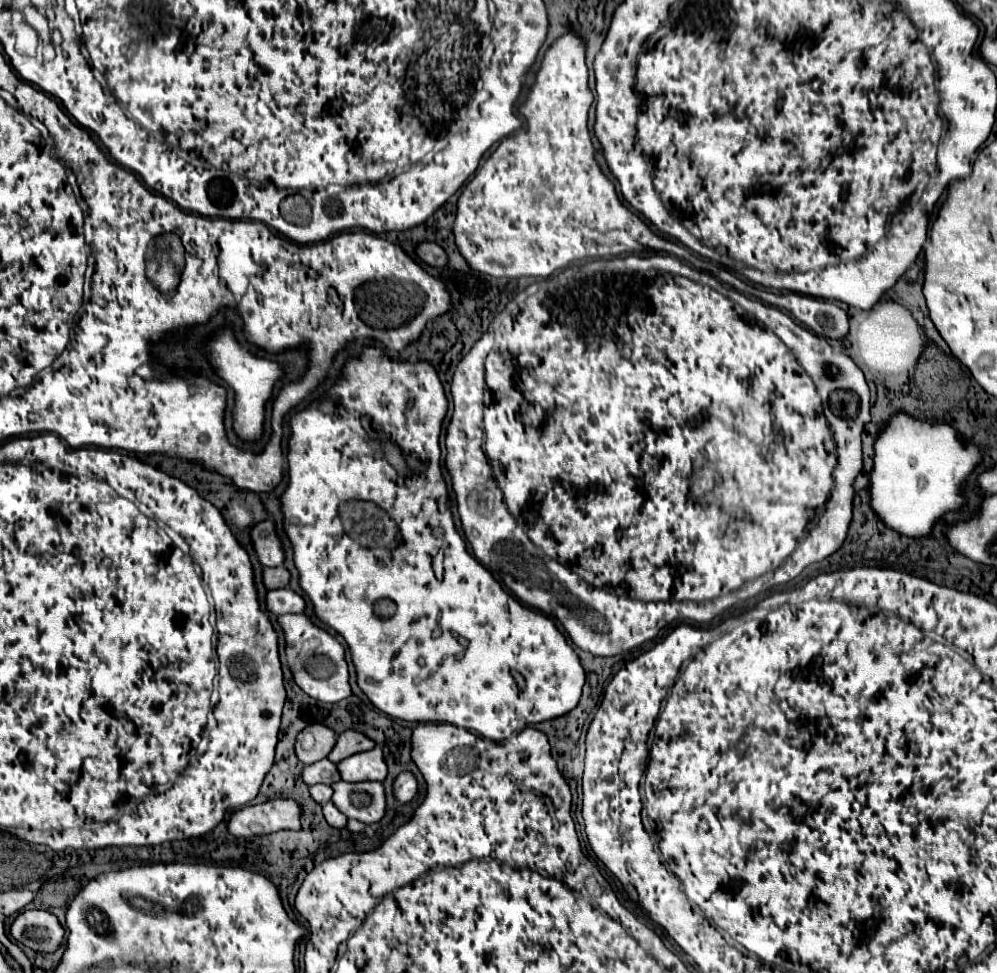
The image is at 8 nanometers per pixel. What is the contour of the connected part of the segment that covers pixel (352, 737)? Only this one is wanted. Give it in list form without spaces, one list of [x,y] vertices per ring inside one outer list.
[[[345,730],[343,734],[337,736],[337,746],[333,746],[333,752],[329,752],[329,760],[337,764],[347,756],[353,756],[357,752],[365,752],[371,748],[375,748],[375,742],[371,738],[355,730]]]

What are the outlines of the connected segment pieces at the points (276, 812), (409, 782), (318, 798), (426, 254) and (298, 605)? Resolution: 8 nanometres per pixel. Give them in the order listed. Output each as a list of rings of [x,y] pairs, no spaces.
[[[269,800],[239,808],[227,822],[231,836],[249,838],[279,830],[301,830],[301,808],[295,800]]]
[[[401,772],[393,782],[393,796],[397,802],[405,804],[417,794],[417,780],[411,772]]]
[[[315,784],[315,786],[311,786],[311,788],[309,788],[309,794],[311,794],[311,798],[313,798],[317,804],[327,804],[327,802],[331,800],[333,790],[331,790],[331,786]]]
[[[421,242],[417,244],[415,248],[415,254],[421,262],[429,264],[429,266],[435,266],[435,268],[441,268],[447,264],[447,254],[441,246],[437,246],[435,242]]]
[[[269,590],[265,594],[265,606],[271,614],[301,614],[305,610],[305,602],[299,594],[291,590]]]

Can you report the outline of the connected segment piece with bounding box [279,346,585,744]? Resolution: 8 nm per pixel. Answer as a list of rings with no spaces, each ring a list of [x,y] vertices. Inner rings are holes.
[[[363,346],[355,358],[349,358],[343,364],[339,382],[333,384],[325,394],[339,398],[339,406],[337,406],[333,416],[323,414],[315,406],[307,406],[305,410],[293,414],[289,420],[289,428],[291,428],[291,436],[289,436],[289,444],[287,444],[287,450],[289,450],[287,452],[289,484],[287,484],[285,492],[281,494],[279,502],[281,502],[281,514],[283,514],[283,528],[285,528],[285,534],[291,542],[291,546],[293,546],[295,568],[299,570],[299,586],[309,596],[315,616],[323,624],[327,624],[329,628],[333,628],[337,634],[341,634],[345,638],[349,652],[351,652],[351,660],[355,664],[357,684],[365,692],[365,696],[373,702],[373,706],[377,710],[385,712],[391,718],[399,718],[399,720],[407,720],[407,722],[417,724],[428,722],[453,724],[453,726],[477,732],[483,738],[489,738],[489,742],[493,742],[493,744],[508,742],[511,738],[515,738],[525,726],[553,720],[553,718],[559,718],[559,716],[571,712],[579,704],[581,690],[585,684],[585,670],[579,662],[579,656],[567,644],[565,636],[557,630],[553,620],[549,620],[547,616],[523,606],[517,598],[513,598],[509,592],[505,592],[501,588],[501,584],[491,576],[491,572],[485,566],[481,566],[467,552],[467,544],[455,528],[453,514],[451,514],[451,500],[449,500],[447,484],[445,484],[445,478],[441,472],[441,462],[439,462],[439,458],[441,458],[439,434],[441,434],[443,418],[447,414],[447,396],[445,396],[443,384],[437,376],[437,370],[433,368],[433,364],[389,358],[377,346]],[[375,436],[391,438],[393,444],[399,446],[399,450],[401,450],[401,462],[399,464],[391,464],[385,458],[387,440],[383,442],[383,440],[377,440]],[[347,502],[357,502],[357,504],[349,504],[349,506],[355,506],[353,508],[355,516],[351,514],[351,518],[343,516]],[[443,542],[449,544],[447,552],[445,552],[445,572],[443,572],[443,578],[437,580],[433,570],[431,570],[431,558],[439,552]],[[381,598],[389,598],[397,604],[397,610],[393,616],[379,618],[379,616],[371,614],[371,606]]]

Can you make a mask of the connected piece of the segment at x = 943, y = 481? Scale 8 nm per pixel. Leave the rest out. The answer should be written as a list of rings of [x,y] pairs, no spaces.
[[[895,414],[875,442],[875,464],[869,488],[873,510],[899,534],[911,538],[929,536],[933,522],[961,508],[961,486],[979,462],[981,452],[977,446],[961,442],[951,426],[915,420],[909,414]]]

